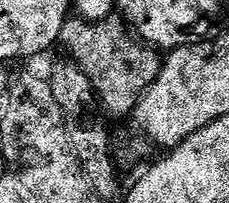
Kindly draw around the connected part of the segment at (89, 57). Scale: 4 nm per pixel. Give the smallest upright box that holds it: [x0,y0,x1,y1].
[59,19,162,118]

